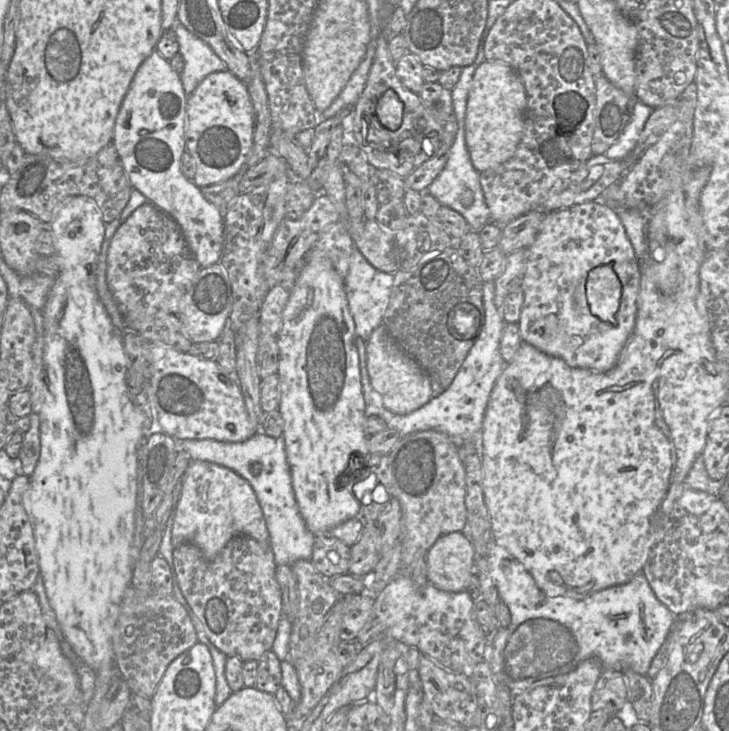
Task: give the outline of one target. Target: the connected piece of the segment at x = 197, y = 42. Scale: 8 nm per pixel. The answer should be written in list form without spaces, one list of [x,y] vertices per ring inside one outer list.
[[[176,22],[173,28],[179,45],[179,53],[184,59],[184,69],[180,73],[180,78],[187,96],[190,95],[198,84],[209,74],[217,71],[228,71],[227,65],[214,51],[200,38],[189,32],[185,26]]]

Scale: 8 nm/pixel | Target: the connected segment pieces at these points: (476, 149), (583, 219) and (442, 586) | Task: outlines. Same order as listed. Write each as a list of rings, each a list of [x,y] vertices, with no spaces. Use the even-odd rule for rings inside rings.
[[[486,60],[475,70],[468,93],[465,141],[477,172],[495,167],[513,156],[523,131],[527,98],[519,73],[502,60]]]
[[[593,200],[550,212],[539,226],[534,242],[526,248],[526,269],[522,279],[524,303],[518,326],[523,342],[544,354],[563,360],[572,368],[599,373],[612,370],[631,337],[638,312],[641,272],[639,260],[618,214]],[[600,265],[610,266],[621,284],[621,296],[615,322],[605,322],[591,313],[586,298],[588,273]]]
[[[465,532],[440,536],[426,553],[427,579],[437,589],[458,593],[466,590],[475,573],[475,551]]]

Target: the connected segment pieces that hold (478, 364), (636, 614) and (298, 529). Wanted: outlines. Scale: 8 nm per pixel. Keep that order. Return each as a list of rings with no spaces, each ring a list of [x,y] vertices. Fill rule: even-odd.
[[[494,281],[483,285],[483,306],[485,319],[483,326],[465,360],[459,368],[449,387],[439,396],[432,397],[422,407],[406,414],[398,415],[383,406],[381,395],[372,387],[366,366],[366,341],[356,337],[355,344],[359,356],[359,368],[362,391],[365,401],[366,417],[376,415],[382,418],[388,429],[397,431],[401,436],[425,431],[436,430],[453,439],[473,439],[480,437],[491,397],[497,380],[507,367],[500,353],[500,340],[506,322],[494,304]]]
[[[494,536],[490,541],[487,561],[500,599],[510,610],[511,623],[508,627],[499,626],[490,641],[487,639],[485,660],[494,679],[506,685],[513,697],[522,694],[539,680],[571,672],[589,658],[597,658],[603,670],[633,671],[647,676],[654,657],[677,618],[658,600],[643,572],[623,584],[606,587],[586,598],[572,599],[546,595],[538,588],[535,579],[523,564],[501,546]]]
[[[258,431],[243,442],[221,442],[211,439],[176,440],[180,450],[186,451],[192,461],[215,463],[236,472],[252,487],[261,507],[267,530],[269,544],[276,566],[292,565],[295,561],[311,560],[315,535],[303,521],[291,483],[290,469],[286,459],[284,438],[273,438]],[[258,464],[259,475],[251,471],[251,466]]]

